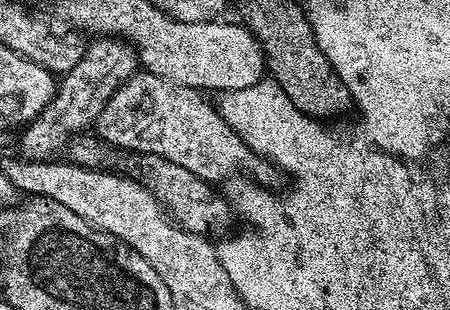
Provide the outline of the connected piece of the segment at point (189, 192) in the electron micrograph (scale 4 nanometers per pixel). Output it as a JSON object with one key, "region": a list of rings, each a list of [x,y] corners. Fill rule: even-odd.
{"region":[[[87,131],[72,137],[67,143],[65,153],[72,165],[80,165],[86,169],[109,171],[115,167],[113,165],[119,164],[123,168],[120,170],[126,171],[132,178],[137,179],[140,185],[144,185],[159,200],[163,212],[187,233],[195,233],[208,239],[222,239],[236,228],[234,225],[237,214],[231,208],[230,200],[224,194],[222,197],[212,182],[203,181],[193,175],[193,171],[180,167],[178,163],[161,159],[161,155],[120,151]]]}

